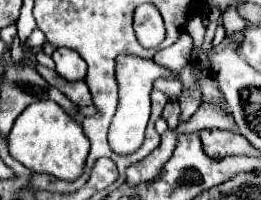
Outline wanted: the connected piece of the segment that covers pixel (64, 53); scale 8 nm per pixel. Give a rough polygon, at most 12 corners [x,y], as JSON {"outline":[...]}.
{"outline":[[71,48],[53,52],[55,70],[67,80],[83,80],[85,60]]}

